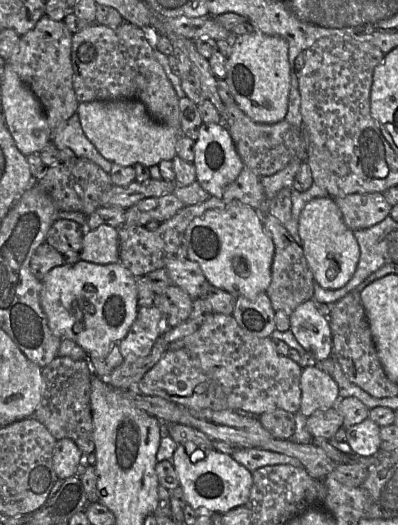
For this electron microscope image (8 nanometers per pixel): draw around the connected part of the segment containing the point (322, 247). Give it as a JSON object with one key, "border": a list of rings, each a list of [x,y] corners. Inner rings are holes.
{"border":[[[318,197],[306,203],[299,218],[299,235],[314,280],[327,290],[337,290],[345,286],[357,269],[360,247],[354,232],[344,223],[333,197]]]}

